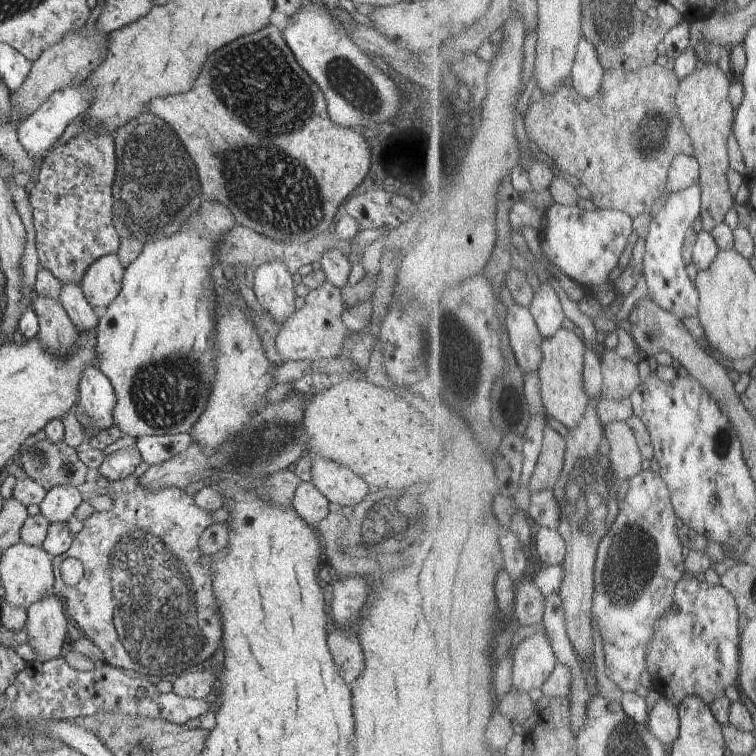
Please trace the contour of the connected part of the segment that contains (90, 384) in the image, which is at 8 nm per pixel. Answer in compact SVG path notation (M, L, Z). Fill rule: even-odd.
M86 366L79 384L79 401L73 413L84 433L98 433L114 425L112 412L116 406L116 392L98 366Z

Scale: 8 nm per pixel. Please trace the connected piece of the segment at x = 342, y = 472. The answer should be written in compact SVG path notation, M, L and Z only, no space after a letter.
M310 453L312 461L311 483L328 498L329 502L343 506L356 506L369 493L369 485L350 468L328 460L324 456Z

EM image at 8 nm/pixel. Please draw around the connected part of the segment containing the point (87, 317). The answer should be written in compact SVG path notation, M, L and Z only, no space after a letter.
M76 284L60 286L59 302L65 308L70 320L80 331L93 331L99 322L99 312L86 300L82 288Z

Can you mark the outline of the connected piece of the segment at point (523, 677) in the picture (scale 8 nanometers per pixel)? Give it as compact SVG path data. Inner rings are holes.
M532 632L513 654L513 685L519 691L542 689L558 668L559 657L551 639L542 632Z

